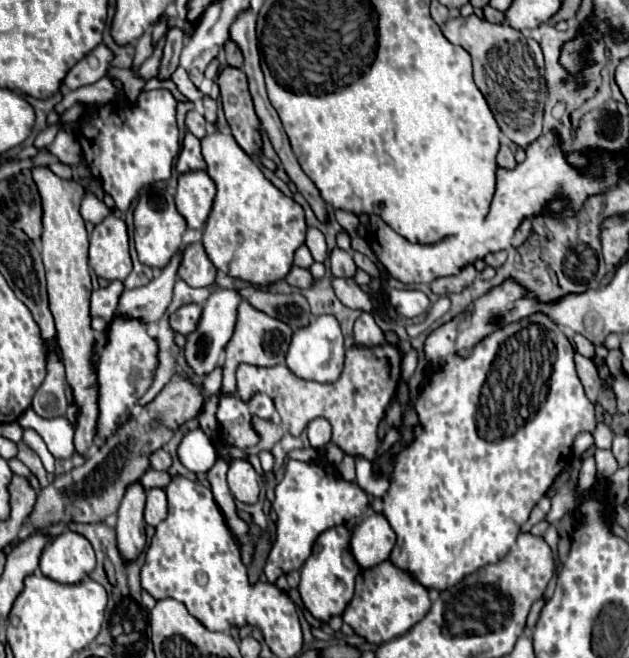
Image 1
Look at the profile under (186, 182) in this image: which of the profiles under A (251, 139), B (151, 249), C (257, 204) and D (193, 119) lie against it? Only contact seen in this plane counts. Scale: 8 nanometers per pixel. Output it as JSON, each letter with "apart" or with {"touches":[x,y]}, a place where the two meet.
{"A":"apart","B":{"touches":[177,210]},"C":{"touches":[213,197]},"D":"apart"}

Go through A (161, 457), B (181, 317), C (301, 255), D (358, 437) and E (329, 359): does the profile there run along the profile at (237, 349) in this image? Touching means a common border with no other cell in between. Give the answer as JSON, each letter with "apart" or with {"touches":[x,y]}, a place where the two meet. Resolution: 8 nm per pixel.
{"A":"apart","B":"apart","C":"apart","D":{"touches":[257,365]},"E":{"touches":[287,347]}}

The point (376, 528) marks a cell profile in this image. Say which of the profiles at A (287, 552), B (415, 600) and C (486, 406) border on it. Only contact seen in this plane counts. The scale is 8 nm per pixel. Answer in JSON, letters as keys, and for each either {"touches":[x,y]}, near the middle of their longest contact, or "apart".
{"A":{"touches":[361,519]},"B":{"touches":[373,566]},"C":{"touches":[392,533]}}

